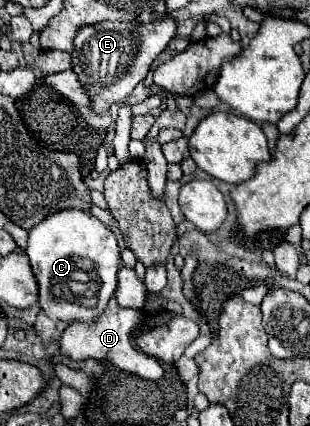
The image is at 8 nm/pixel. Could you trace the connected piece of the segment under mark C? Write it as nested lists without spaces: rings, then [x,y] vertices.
[[[62,210],[56,216],[48,216],[30,230],[26,254],[40,288],[38,306],[50,318],[92,322],[106,308],[122,264],[120,248],[116,236],[90,212]]]

